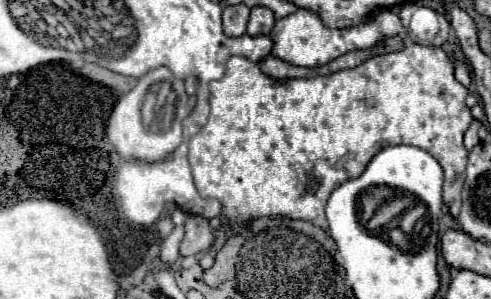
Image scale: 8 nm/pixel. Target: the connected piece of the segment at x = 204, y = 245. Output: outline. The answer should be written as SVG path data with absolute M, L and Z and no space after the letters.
M188 215L184 223L184 239L180 243L180 255L196 255L200 251L206 251L214 243L214 235L210 231L208 219L200 219L198 215Z

